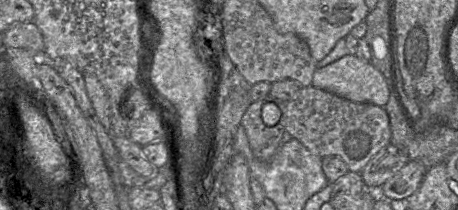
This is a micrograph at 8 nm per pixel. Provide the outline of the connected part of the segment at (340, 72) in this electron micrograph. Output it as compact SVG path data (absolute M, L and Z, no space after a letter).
M346 55L323 68L316 69L312 86L355 103L379 107L385 107L392 92L389 80L386 80L371 63L364 62L355 55Z

